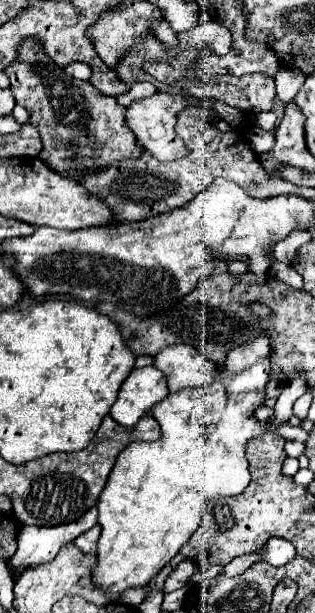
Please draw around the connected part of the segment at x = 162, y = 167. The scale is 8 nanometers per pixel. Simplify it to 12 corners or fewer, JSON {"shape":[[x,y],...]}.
{"shape":[[205,108],[177,132],[191,154],[149,152],[81,184],[123,222],[189,204],[215,178],[253,198],[299,192]]}

